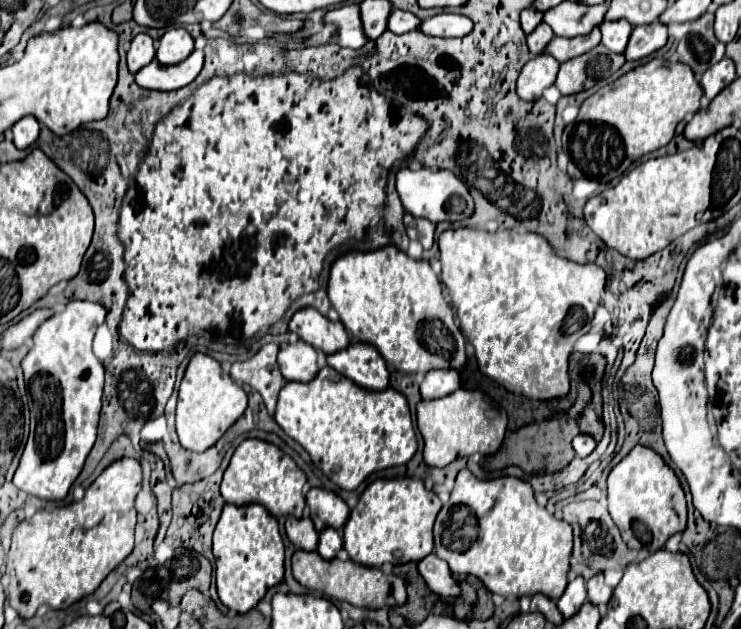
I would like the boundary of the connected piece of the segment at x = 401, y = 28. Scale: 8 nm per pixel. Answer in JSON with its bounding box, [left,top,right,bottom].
[387,9,421,33]

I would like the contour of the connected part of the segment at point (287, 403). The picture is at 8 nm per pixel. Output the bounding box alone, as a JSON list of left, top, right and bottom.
[275,365,417,491]

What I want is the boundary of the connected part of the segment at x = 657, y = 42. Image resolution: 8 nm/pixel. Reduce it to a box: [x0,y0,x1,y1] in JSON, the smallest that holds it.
[625,21,667,61]

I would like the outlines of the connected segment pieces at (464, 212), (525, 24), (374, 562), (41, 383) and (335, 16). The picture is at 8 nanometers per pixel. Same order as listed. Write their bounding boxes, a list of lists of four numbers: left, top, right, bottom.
[[397,169,473,223],[519,7,543,35],[343,479,441,567],[13,301,105,499],[323,5,367,49]]

